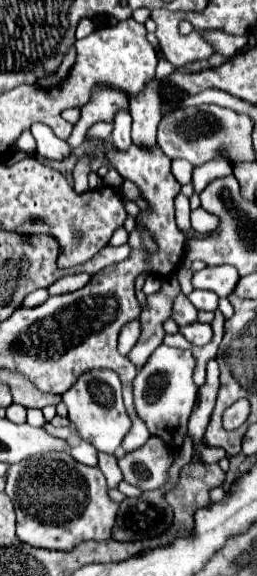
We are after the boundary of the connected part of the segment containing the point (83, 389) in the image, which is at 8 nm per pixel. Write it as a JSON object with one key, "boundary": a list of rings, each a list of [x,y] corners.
{"boundary":[[[93,369],[89,373],[83,373],[79,381],[61,395],[63,403],[69,409],[69,421],[77,427],[79,437],[89,441],[95,449],[101,453],[113,455],[119,447],[123,437],[131,429],[131,419],[125,411],[123,397],[121,397],[121,381],[119,377],[109,369]]]}

